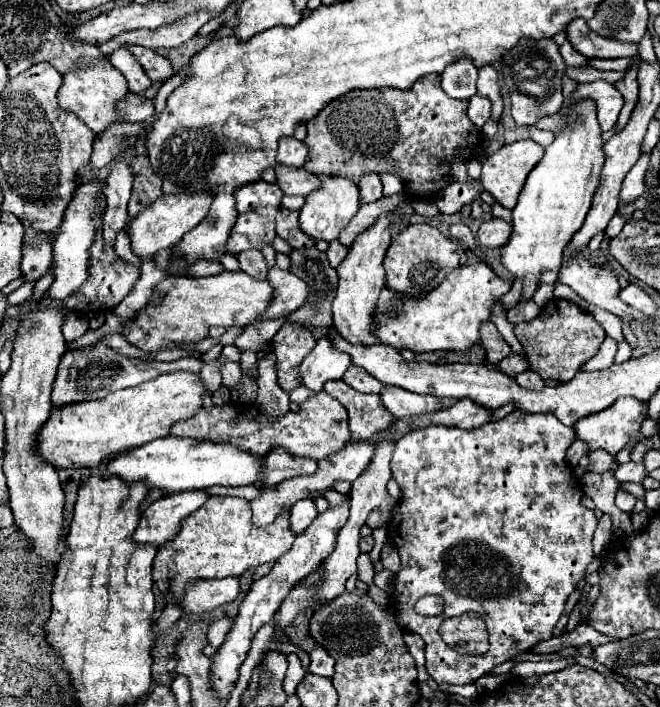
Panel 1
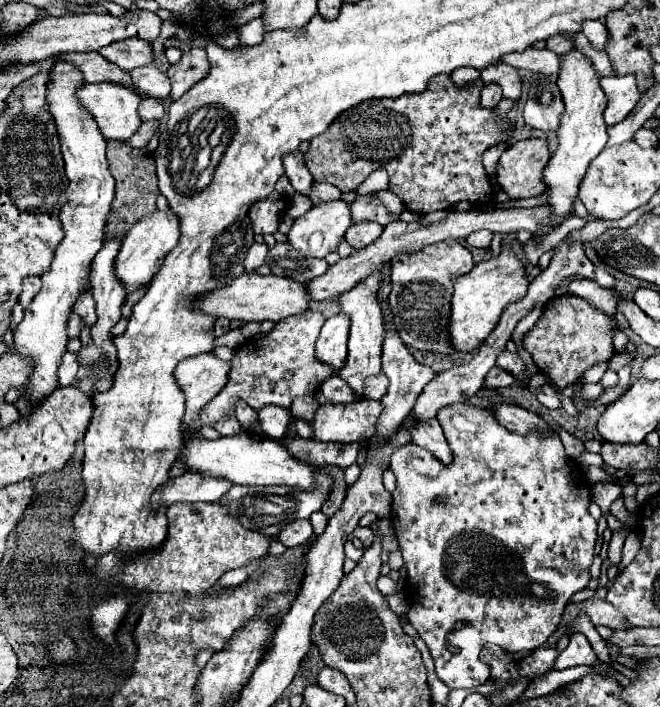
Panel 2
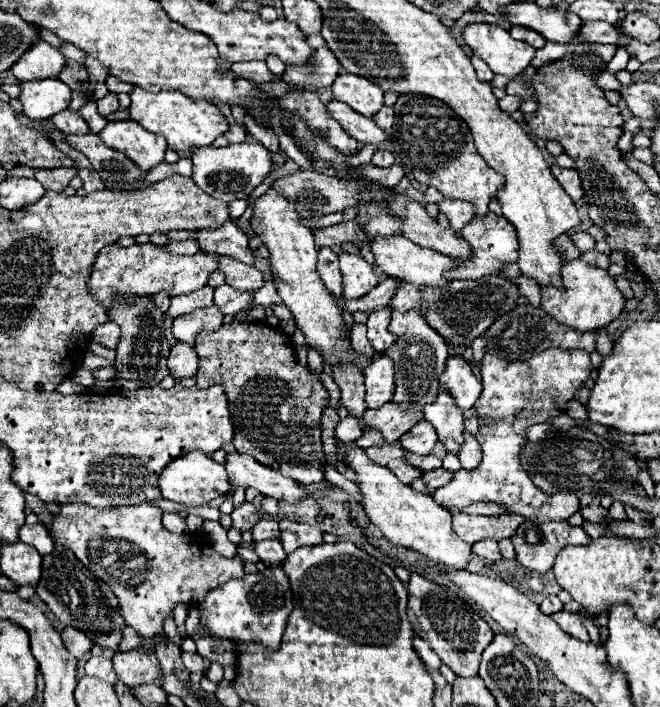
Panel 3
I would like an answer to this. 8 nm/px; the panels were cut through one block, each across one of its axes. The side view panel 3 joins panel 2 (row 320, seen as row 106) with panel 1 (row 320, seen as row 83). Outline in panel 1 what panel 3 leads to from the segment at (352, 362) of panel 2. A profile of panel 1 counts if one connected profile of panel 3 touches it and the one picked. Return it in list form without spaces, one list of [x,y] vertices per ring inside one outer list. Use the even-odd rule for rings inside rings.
[[[392,208],[390,212],[384,212],[376,218],[376,222],[360,234],[348,248],[346,258],[340,262],[338,270],[338,290],[336,298],[332,302],[332,316],[334,316],[334,326],[342,338],[346,338],[352,344],[378,344],[380,340],[372,338],[372,314],[376,310],[376,298],[380,290],[384,288],[384,278],[386,272],[382,268],[384,254],[390,246],[392,240],[392,216],[396,214],[398,208]]]

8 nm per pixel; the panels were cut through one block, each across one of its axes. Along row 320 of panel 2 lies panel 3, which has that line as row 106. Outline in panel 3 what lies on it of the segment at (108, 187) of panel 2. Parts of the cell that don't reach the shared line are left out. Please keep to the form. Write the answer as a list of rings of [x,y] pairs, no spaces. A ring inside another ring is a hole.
[[[46,78],[36,82],[22,82],[18,100],[22,104],[22,112],[30,120],[46,120],[68,108],[70,94],[72,90],[64,82]]]

